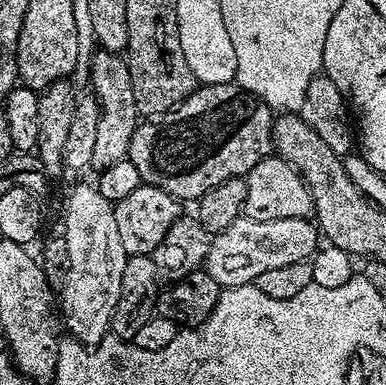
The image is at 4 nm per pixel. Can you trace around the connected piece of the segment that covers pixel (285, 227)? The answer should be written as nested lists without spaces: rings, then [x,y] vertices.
[[[242,214],[235,218],[235,222],[231,222],[231,226],[210,239],[203,268],[222,288],[234,288],[256,282],[259,274],[267,274],[267,270],[291,266],[295,262],[306,262],[318,247],[319,229],[312,219],[256,220]]]

